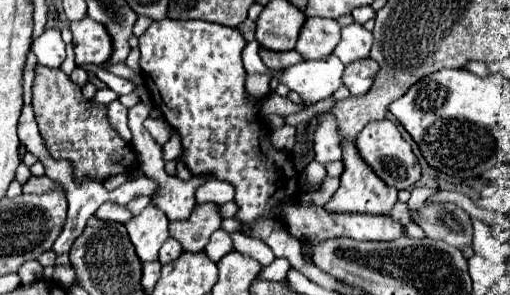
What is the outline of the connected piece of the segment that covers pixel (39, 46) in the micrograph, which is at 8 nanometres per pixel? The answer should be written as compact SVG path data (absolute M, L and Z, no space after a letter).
M47 29L39 39L33 39L31 51L37 57L39 65L59 67L65 59L65 43L57 29Z

